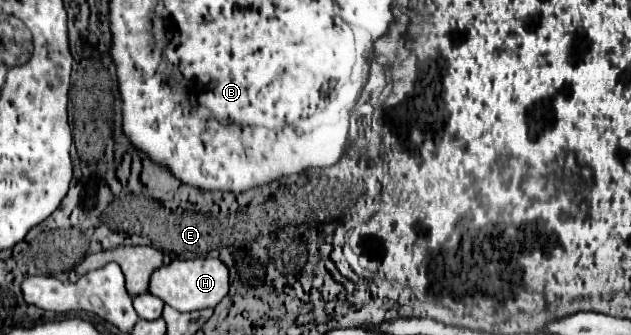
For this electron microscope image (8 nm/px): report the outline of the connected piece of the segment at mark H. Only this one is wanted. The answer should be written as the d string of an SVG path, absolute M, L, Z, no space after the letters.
M177 259L153 273L149 291L177 311L215 307L229 291L229 269L219 259Z

